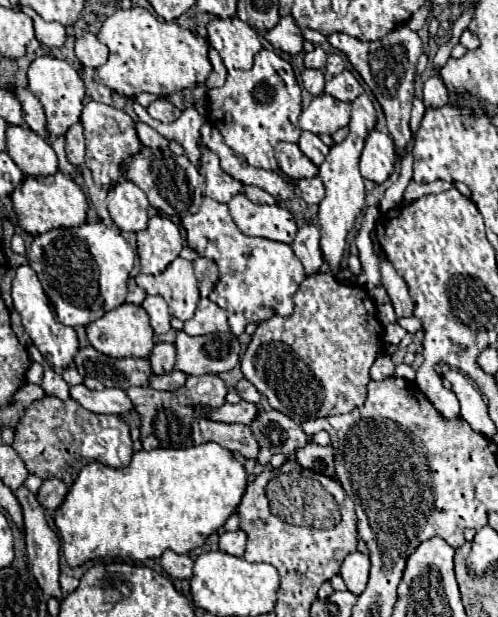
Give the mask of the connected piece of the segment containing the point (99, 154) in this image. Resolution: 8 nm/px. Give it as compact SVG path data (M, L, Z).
M88 102L82 110L80 122L84 126L86 138L86 166L92 170L92 176L100 186L112 188L120 178L120 162L142 148L134 130L134 120L126 112L112 108L108 104Z

